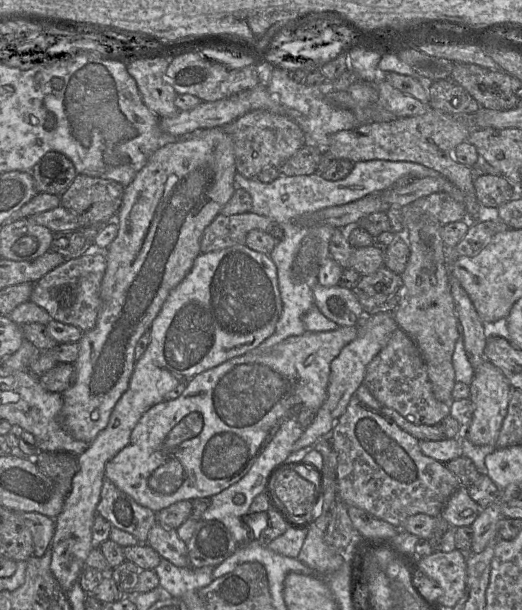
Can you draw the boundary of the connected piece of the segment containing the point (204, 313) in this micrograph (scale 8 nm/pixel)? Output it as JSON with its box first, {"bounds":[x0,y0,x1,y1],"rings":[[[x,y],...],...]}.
{"bounds":[50,244,282,592],"rings":[[[246,244],[201,253],[186,277],[171,290],[150,327],[151,341],[145,353],[136,361],[129,386],[116,403],[107,426],[77,457],[79,469],[73,477],[71,491],[66,496],[63,509],[55,518],[55,533],[50,545],[50,569],[66,592],[78,581],[93,548],[92,527],[105,479],[105,466],[129,443],[132,430],[142,415],[152,406],[164,401],[166,394],[180,382],[189,381],[208,369],[258,347],[274,333],[282,308],[275,263],[270,255],[257,252]]]}

